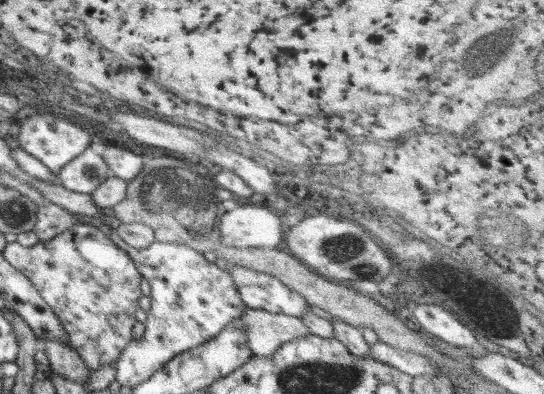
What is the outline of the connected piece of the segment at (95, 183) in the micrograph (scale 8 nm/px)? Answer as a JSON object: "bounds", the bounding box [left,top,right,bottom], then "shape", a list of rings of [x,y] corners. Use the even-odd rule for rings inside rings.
{"bounds":[59,147,111,194],"shape":[[[89,147],[60,170],[59,181],[69,191],[92,194],[111,176],[104,159]]]}

